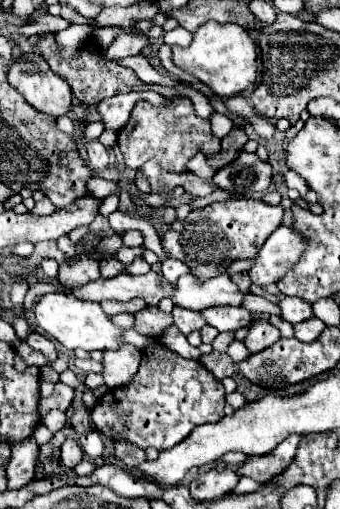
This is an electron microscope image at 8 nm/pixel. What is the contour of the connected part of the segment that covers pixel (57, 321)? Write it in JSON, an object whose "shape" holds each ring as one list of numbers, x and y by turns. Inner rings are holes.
{"shape":[[50,293,50,295,44,295,36,307,34,307,34,313,36,313,36,321,38,325,50,333,60,345,64,345,66,349,74,351,74,349,84,349,88,353,100,349,100,351,106,351,106,349,120,349,124,345,124,329,118,327,100,307,100,303,90,303,90,301,82,301,82,299,76,299,74,295,66,295,66,293]]}

